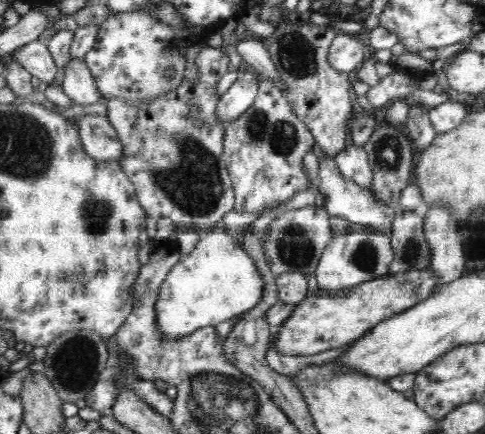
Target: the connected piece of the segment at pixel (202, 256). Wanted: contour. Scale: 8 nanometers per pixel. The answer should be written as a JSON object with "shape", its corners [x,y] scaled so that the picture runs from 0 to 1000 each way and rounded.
{"shape":[[[458,516],[414,541],[400,574],[346,627],[322,694],[322,742],[330,770],[369,779],[421,751],[445,751],[528,707],[544,684],[544,645],[515,594]]]}

